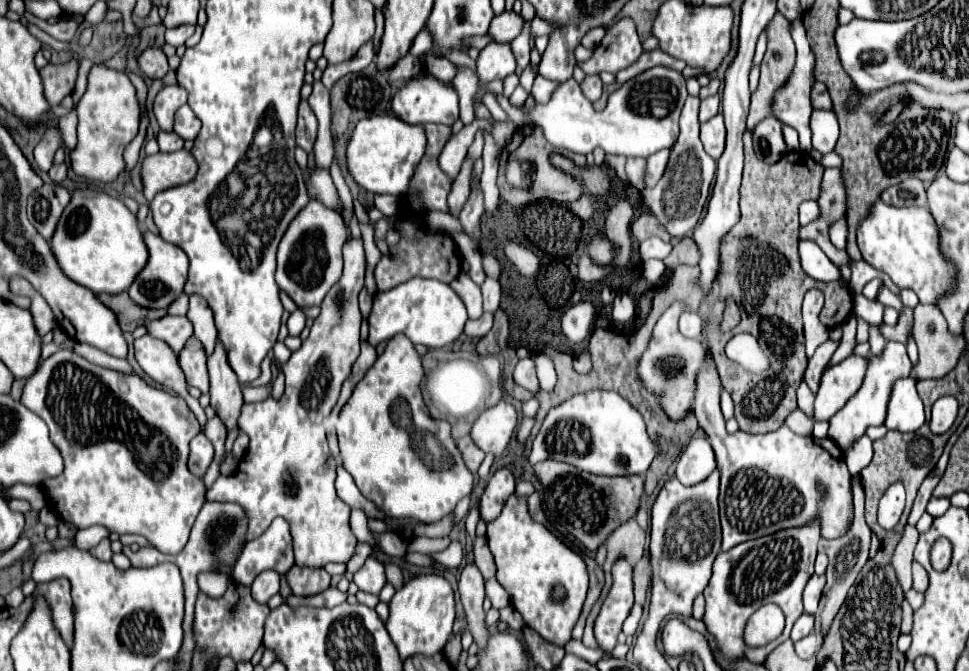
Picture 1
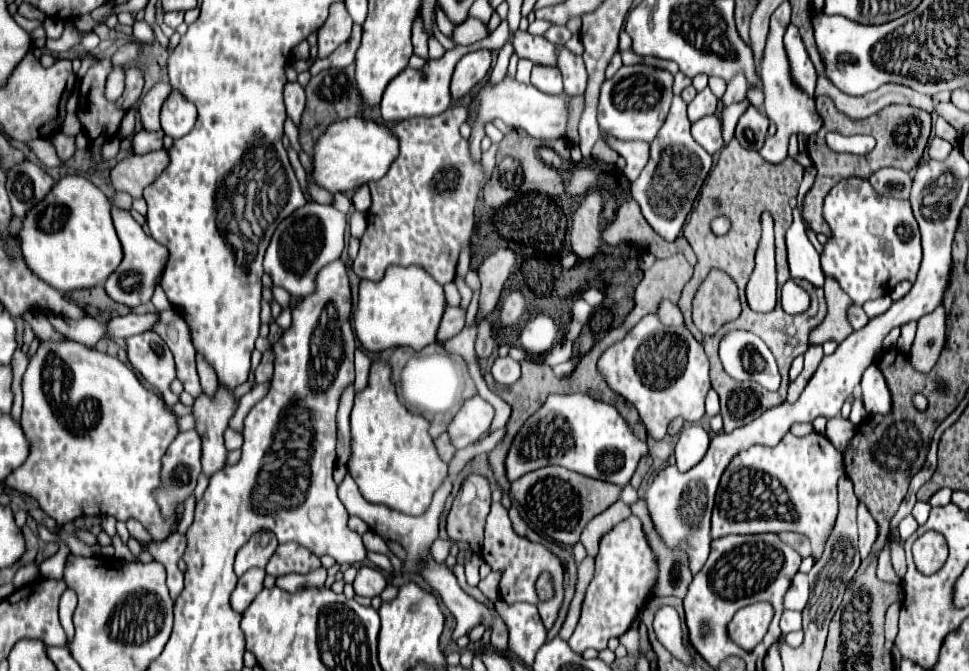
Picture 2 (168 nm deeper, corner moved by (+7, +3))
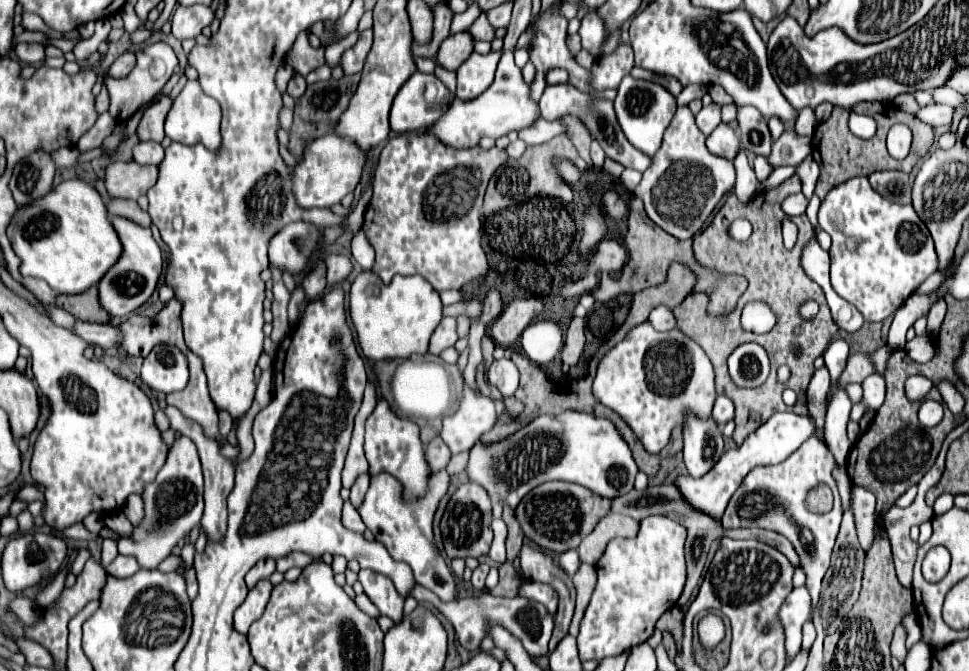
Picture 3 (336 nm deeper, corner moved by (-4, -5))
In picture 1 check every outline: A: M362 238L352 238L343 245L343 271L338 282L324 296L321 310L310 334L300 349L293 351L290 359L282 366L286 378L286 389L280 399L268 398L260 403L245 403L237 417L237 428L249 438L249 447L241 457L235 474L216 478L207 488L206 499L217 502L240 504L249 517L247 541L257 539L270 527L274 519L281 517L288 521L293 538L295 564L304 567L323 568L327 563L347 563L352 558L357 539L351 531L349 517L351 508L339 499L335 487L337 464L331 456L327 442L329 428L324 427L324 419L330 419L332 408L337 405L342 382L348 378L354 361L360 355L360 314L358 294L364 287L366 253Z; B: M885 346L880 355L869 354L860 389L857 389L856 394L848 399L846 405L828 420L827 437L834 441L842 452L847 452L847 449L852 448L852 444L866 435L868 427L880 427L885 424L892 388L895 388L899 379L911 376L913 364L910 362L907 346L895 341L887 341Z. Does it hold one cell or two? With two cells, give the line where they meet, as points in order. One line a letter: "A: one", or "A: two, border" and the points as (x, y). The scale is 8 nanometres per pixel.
A: one
B: one

